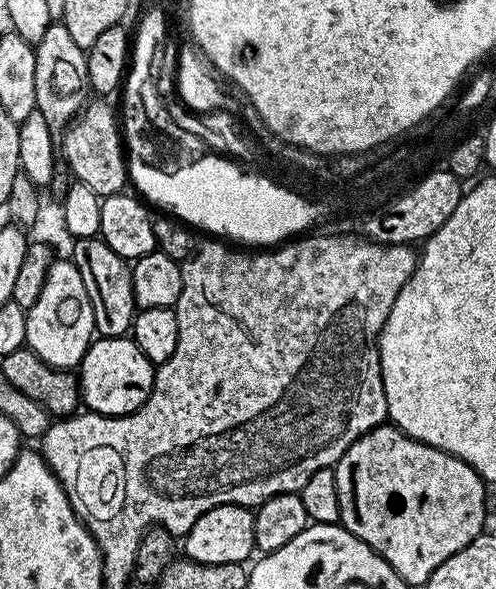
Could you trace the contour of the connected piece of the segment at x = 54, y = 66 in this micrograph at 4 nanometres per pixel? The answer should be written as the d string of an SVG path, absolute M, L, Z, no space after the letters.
M52 22L44 30L44 38L34 45L36 54L36 109L44 114L51 130L62 130L82 112L88 96L87 49L76 46L68 26Z

